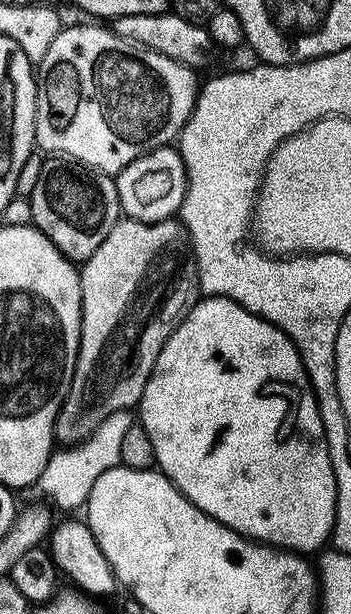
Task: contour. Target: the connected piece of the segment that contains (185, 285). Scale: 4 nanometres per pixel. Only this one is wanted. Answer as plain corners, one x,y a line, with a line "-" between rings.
129,219
119,221
118,226
112,231
112,235
108,235
108,239
104,239
104,244
100,246
100,251
96,251
96,255
92,255
89,261
81,266
80,272
82,275
82,342
80,343
80,355
78,356
78,366
74,372
74,382
70,388
70,394
60,411
58,422
54,428
57,444
62,447
81,445
105,421
112,419
112,415
130,413
141,406
144,391
152,379
154,368
168,343
168,339
172,339
174,332
186,322
188,315
198,306
200,294
202,293
202,285
198,281
198,267
192,260
190,232
178,219
161,221
151,225
143,221
131,221

